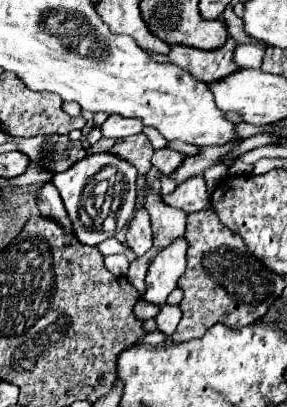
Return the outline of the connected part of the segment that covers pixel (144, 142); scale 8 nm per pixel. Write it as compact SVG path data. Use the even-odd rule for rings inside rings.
M145 134L127 136L125 140L119 140L109 152L115 154L115 156L121 156L129 164L133 164L139 174L147 174L151 170L153 146L151 146L151 142L147 140Z

